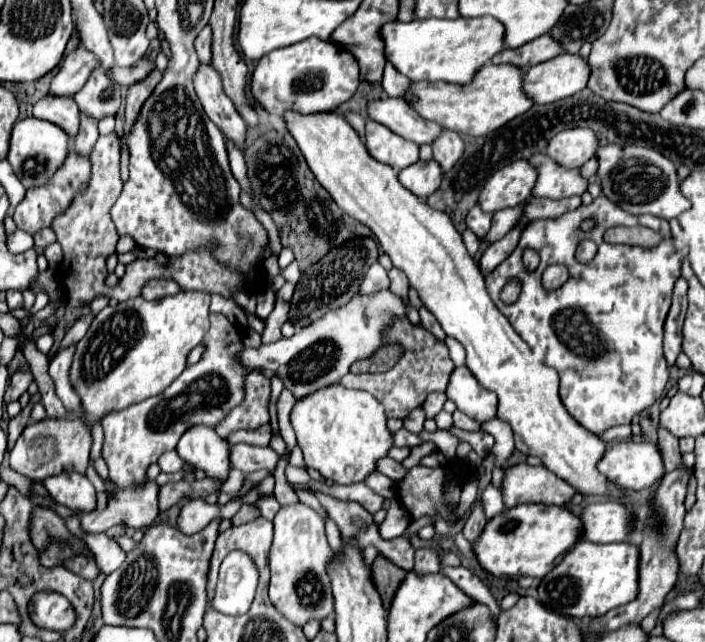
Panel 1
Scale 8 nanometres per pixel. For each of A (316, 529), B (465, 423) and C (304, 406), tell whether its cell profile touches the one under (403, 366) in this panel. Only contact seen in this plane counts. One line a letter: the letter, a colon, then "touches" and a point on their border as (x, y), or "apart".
A: apart
B: apart
C: touches (368, 393)

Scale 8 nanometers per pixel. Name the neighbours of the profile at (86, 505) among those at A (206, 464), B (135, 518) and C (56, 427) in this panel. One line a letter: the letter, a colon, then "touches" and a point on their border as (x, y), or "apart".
A: apart
B: touches (87, 512)
C: touches (64, 472)

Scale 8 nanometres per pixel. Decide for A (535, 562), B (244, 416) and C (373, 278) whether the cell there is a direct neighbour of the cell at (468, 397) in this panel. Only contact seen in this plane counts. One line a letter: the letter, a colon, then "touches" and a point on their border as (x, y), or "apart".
A: apart
B: apart
C: apart

